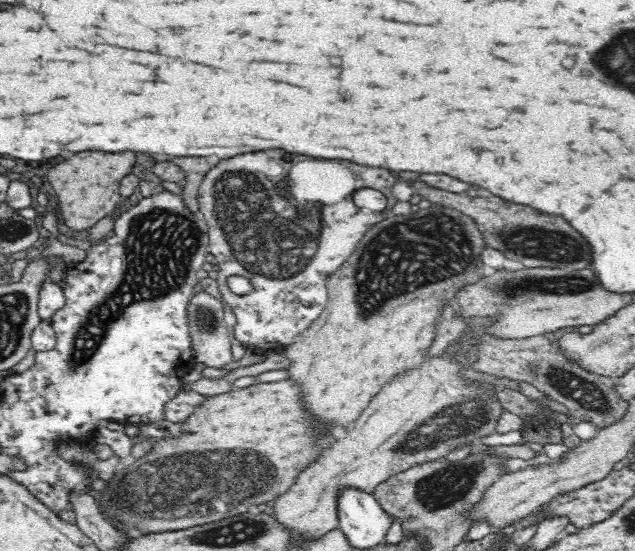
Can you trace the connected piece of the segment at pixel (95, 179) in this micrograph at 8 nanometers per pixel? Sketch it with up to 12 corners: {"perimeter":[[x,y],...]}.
{"perimeter":[[80,152],[48,170],[58,214],[88,232],[122,201],[134,152]]}

